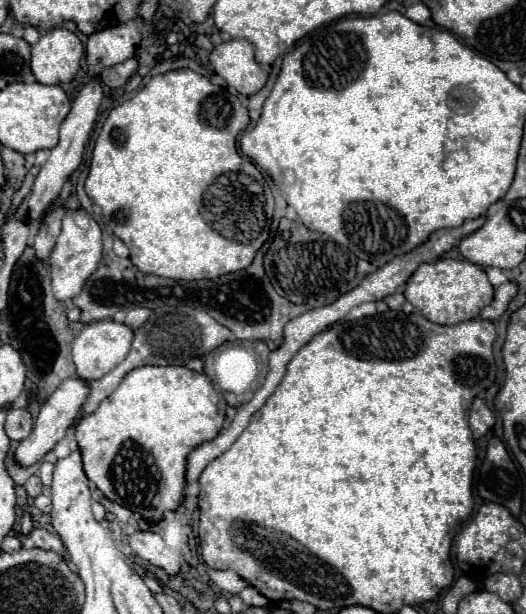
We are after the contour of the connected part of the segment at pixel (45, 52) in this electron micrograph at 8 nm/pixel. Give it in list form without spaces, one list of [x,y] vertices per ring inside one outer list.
[[[57,27],[31,45],[31,71],[43,85],[67,83],[79,71],[81,57],[79,37],[65,27]]]

